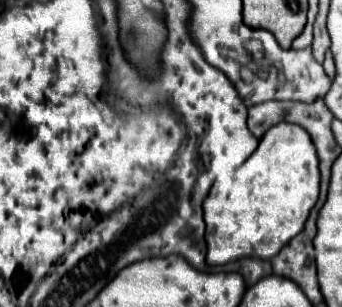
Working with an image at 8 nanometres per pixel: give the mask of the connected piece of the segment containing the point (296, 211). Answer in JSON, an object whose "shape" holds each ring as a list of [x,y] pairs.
{"shape":[[[293,123],[273,125],[255,153],[227,181],[215,179],[205,203],[207,263],[225,265],[241,257],[275,257],[297,233],[319,197],[319,157],[309,133]]]}

